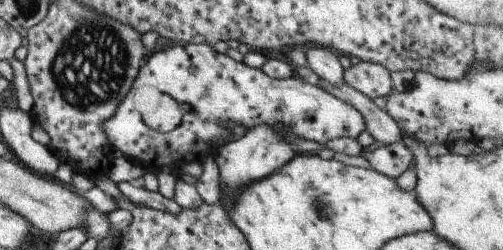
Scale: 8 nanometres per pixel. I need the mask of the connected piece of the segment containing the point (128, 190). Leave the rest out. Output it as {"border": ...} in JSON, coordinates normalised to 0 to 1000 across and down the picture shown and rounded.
{"border":[[[276,724],[260,732],[235,728],[229,736],[239,772],[260,816],[274,816],[284,832],[304,832],[304,840],[316,840],[316,848],[332,848],[340,864],[360,848],[360,832],[342,796],[324,792],[316,768],[296,768]]]}

